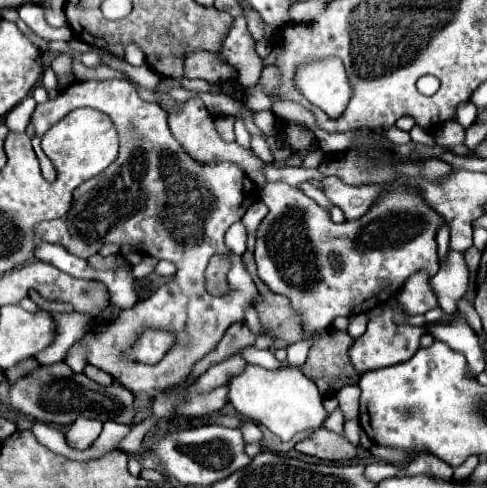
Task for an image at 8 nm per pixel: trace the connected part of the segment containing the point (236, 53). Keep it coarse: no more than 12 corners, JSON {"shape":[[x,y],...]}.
{"shape":[[236,18],[220,56],[238,68],[246,88],[258,82],[262,66],[246,18]]}

